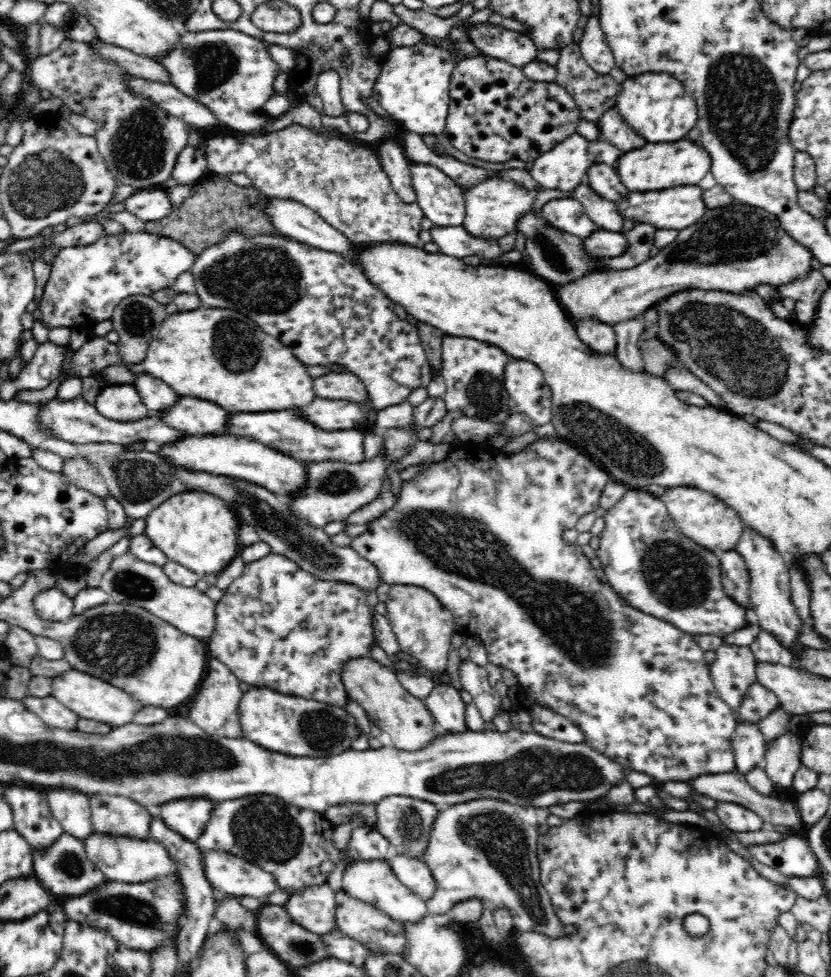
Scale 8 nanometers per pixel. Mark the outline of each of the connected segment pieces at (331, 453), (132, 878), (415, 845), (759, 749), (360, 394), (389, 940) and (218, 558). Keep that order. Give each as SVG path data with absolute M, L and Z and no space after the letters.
M300 407L276 412L230 413L227 432L229 432L230 435L249 437L255 441L260 441L262 444L268 445L269 447L290 455L302 462L322 462L323 460L332 460L347 463L359 463L364 461L364 429L352 428L348 430L332 430L332 432L326 432L325 430L314 426L309 420L306 420L305 416L301 414Z
M93 832L86 840L82 840L82 843L84 843L84 851L86 851L88 859L96 865L100 872L103 872L108 881L136 884L160 880L176 871L176 863L172 861L166 847L150 838L138 840L129 836Z
M387 796L375 805L377 816L375 830L389 840L389 843L397 850L397 854L420 859L426 850L425 841L430 828L434 826L439 810L439 807L427 800L413 799L409 796Z
M737 722L731 738L736 771L744 776L757 768L765 758L766 739L753 722Z
M350 371L327 373L312 380L312 389L316 397L328 400L348 400L348 402L365 402L369 398L366 385Z
M344 889L335 892L335 899L335 921L339 931L361 942L374 953L401 954L406 944L405 930L402 923L392 920L374 905L350 896Z
M194 490L176 493L145 520L145 536L164 552L169 561L188 568L201 578L209 574L218 576L240 552L241 522L233 509L215 494Z

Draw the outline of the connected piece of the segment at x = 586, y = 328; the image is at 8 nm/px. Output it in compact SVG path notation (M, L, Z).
M576 320L576 332L580 340L598 354L615 354L616 333L609 324L599 320Z

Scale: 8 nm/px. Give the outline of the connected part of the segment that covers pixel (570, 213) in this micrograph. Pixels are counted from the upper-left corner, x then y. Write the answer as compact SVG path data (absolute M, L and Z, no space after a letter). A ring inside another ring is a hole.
M573 197L553 199L541 208L541 212L550 225L581 239L599 229Z

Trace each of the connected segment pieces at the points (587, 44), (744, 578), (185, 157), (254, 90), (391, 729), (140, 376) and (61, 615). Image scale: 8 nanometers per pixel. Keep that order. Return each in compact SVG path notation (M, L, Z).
M595 13L588 17L584 35L579 42L579 50L586 62L600 76L608 76L616 67L613 53L606 43L599 18Z
M735 550L716 551L722 572L722 585L728 596L732 597L738 606L746 607L750 612L749 602L750 575L744 558Z
M186 146L173 168L172 178L177 184L196 184L204 173L208 172L205 154L200 148Z
M233 29L204 32L182 31L179 44L166 57L156 61L166 67L175 88L210 108L218 119L216 126L224 126L224 133L237 138L244 135L267 135L265 134L267 122L274 124L274 117L266 114L262 108L264 102L275 93L274 82L281 71L280 66L272 60L268 46L263 41Z
M371 657L350 658L344 664L342 683L350 699L356 701L365 710L381 732L388 732L396 748L416 752L426 748L440 733L434 729L434 721L428 709L419 698L412 696L399 681L397 674L387 666Z
M138 373L133 382L141 396L142 402L148 407L151 414L160 414L176 402L179 394L174 394L164 382L148 373Z
M56 586L39 590L33 598L36 614L44 620L63 622L74 614L76 600L70 599Z

